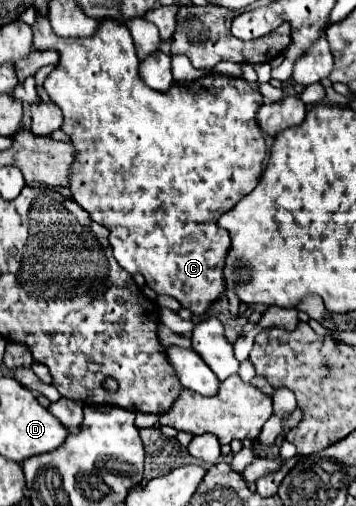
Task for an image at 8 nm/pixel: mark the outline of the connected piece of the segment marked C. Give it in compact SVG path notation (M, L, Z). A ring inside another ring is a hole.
M38 16L32 30L34 30L34 48L38 48L38 50L56 48L60 52L58 68L44 80L44 90L48 92L52 102L56 102L60 106L60 110L64 112L64 124L60 130L66 136L70 136L70 144L74 148L74 162L70 164L70 176L68 176L68 188L72 192L72 198L92 216L94 222L98 222L110 230L108 242L114 250L114 258L118 260L118 264L126 272L130 272L130 274L140 272L146 278L146 284L156 294L168 294L168 296L176 298L182 304L182 308L190 310L196 318L202 318L206 314L206 310L224 296L224 290L226 290L224 260L226 260L228 250L230 250L230 236L226 230L222 230L216 224L216 220L226 210L236 206L236 202L240 202L246 194L250 194L252 188L258 186L260 174L262 174L262 162L266 156L266 146L264 146L264 138L262 138L262 132L260 132L258 122L256 122L256 112L262 106L262 94L258 92L258 84L246 82L244 78L208 74L208 76L202 76L194 82L176 82L176 86L170 86L168 92L156 92L156 90L148 88L146 84L142 84L142 80L138 76L140 60L136 56L132 36L124 24L118 24L116 20L102 20L98 32L90 38L86 38L86 40L62 40L60 36L54 36L48 18Z

